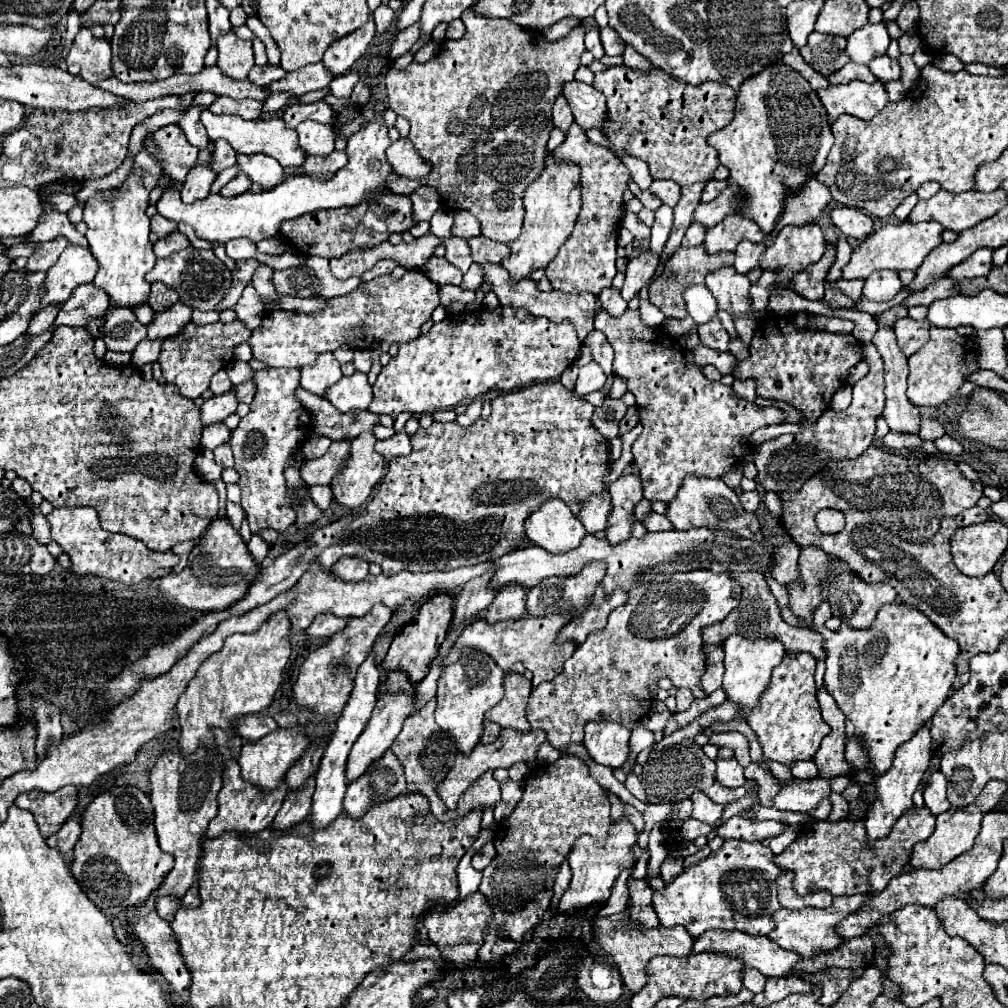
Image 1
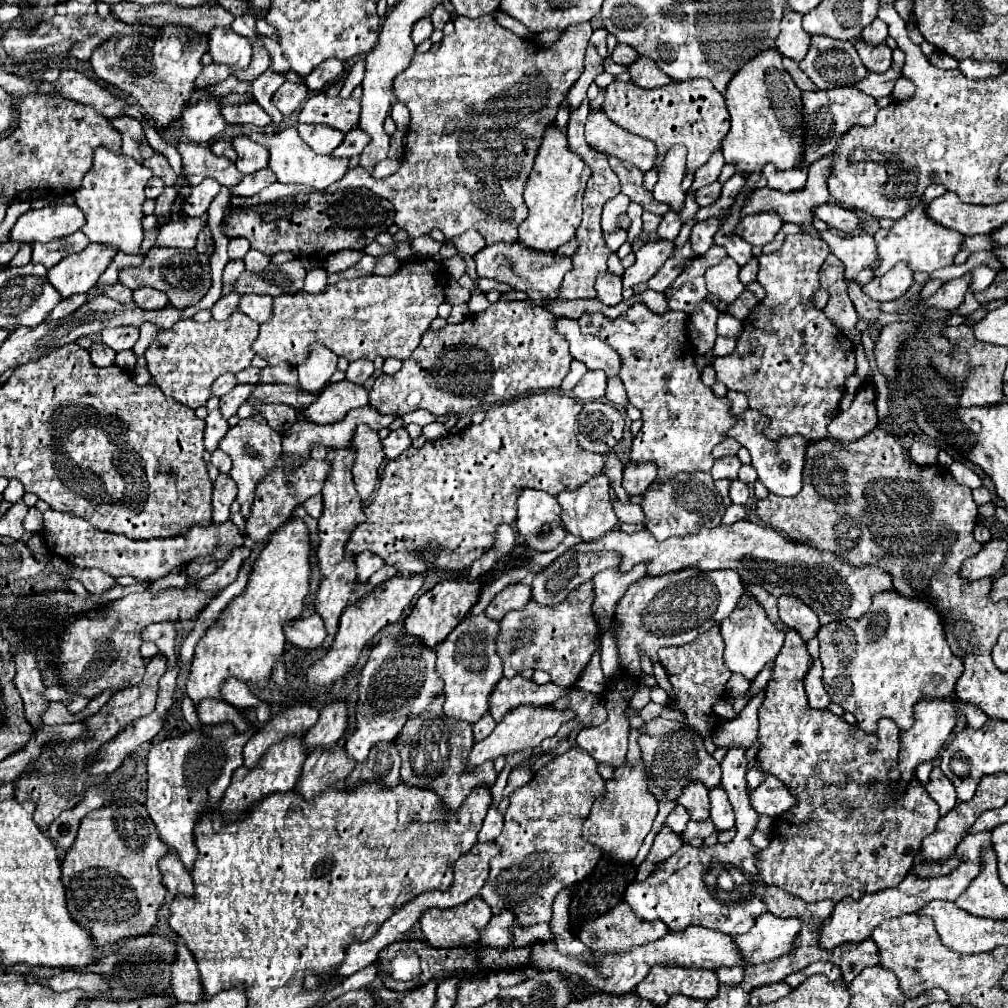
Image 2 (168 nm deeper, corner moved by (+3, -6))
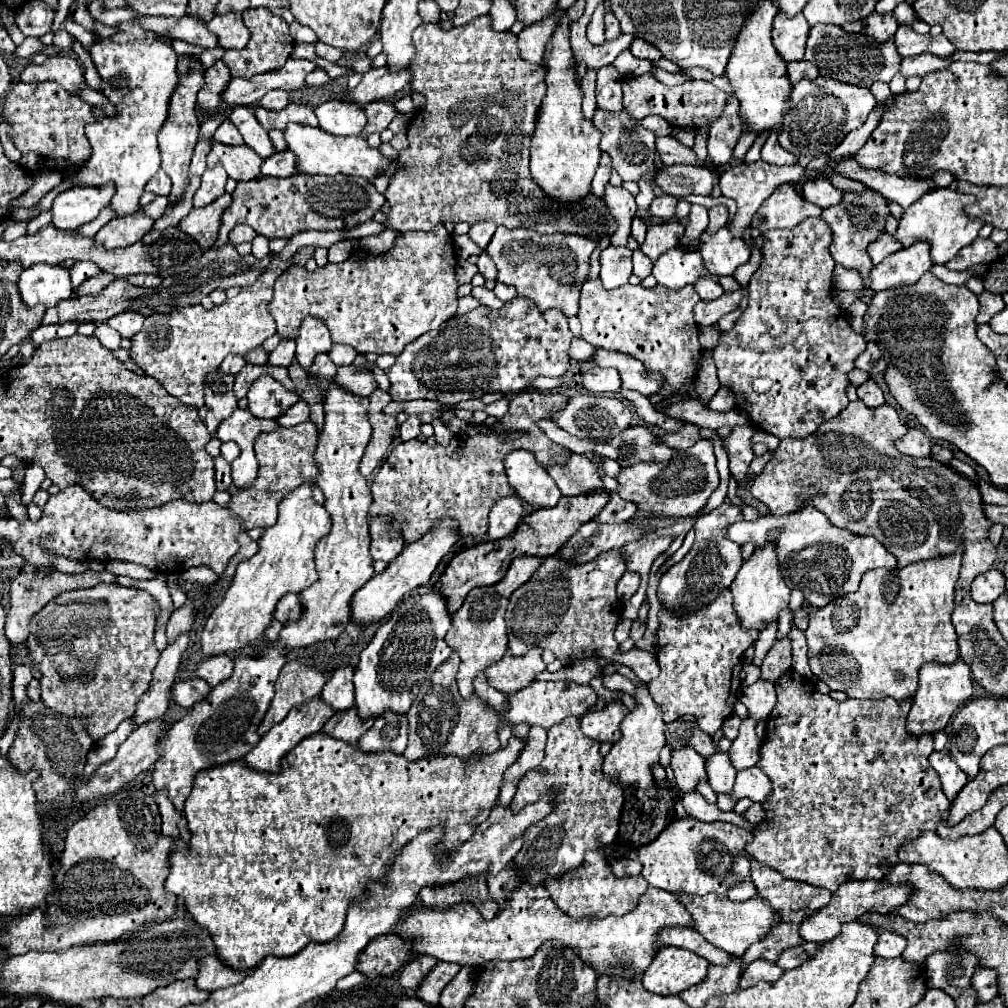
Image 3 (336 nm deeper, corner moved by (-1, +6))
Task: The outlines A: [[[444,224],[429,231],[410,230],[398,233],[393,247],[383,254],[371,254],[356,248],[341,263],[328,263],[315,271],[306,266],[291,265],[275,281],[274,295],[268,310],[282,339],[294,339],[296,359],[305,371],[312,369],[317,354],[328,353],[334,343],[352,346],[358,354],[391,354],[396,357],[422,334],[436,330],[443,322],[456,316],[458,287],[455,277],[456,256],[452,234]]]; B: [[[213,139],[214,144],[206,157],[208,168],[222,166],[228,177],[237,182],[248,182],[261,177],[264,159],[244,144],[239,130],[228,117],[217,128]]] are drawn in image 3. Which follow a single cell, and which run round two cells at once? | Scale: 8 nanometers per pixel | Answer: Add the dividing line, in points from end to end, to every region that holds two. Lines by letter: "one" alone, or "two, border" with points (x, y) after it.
A: two, border (294, 339), (303, 319), (306, 316), (315, 316), (325, 324), (333, 343)
B: two, border (214, 142), (217, 141), (226, 145), (243, 144)

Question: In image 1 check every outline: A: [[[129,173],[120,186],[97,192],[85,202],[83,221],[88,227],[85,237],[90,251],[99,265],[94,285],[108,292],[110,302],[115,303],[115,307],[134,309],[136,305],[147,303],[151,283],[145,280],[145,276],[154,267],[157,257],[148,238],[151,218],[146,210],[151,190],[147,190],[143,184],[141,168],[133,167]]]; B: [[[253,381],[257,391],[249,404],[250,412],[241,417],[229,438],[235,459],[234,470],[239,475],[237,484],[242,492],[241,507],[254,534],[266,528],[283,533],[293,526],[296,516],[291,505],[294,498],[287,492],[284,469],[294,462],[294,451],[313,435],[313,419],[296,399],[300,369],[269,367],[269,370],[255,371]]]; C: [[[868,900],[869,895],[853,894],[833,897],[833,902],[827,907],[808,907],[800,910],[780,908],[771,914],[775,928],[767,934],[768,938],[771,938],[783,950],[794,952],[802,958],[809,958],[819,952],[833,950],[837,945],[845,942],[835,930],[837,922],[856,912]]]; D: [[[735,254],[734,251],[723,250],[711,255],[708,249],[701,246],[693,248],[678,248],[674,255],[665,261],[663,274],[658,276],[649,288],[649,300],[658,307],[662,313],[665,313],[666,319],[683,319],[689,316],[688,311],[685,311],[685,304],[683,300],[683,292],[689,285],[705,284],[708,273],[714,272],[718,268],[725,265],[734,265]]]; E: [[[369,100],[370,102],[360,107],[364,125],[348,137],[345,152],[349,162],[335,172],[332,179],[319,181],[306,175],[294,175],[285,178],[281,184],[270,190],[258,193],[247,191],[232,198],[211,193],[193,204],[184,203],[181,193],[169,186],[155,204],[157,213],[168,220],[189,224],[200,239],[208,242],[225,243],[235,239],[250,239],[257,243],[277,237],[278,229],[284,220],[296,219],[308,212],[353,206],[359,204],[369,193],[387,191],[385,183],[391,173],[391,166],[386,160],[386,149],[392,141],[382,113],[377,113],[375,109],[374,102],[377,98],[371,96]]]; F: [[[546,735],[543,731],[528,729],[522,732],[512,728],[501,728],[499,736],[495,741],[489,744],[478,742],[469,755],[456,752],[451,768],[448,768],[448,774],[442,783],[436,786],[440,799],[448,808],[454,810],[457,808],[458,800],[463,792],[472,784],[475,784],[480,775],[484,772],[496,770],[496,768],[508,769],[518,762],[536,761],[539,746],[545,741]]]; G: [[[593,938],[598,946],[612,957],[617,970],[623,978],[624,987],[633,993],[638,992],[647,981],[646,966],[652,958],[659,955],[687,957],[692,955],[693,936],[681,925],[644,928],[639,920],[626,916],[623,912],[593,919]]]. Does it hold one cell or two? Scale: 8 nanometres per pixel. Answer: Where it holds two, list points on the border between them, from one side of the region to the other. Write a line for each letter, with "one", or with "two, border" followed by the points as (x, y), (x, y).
A: one
B: one
C: one
D: one
E: one
F: one
G: one

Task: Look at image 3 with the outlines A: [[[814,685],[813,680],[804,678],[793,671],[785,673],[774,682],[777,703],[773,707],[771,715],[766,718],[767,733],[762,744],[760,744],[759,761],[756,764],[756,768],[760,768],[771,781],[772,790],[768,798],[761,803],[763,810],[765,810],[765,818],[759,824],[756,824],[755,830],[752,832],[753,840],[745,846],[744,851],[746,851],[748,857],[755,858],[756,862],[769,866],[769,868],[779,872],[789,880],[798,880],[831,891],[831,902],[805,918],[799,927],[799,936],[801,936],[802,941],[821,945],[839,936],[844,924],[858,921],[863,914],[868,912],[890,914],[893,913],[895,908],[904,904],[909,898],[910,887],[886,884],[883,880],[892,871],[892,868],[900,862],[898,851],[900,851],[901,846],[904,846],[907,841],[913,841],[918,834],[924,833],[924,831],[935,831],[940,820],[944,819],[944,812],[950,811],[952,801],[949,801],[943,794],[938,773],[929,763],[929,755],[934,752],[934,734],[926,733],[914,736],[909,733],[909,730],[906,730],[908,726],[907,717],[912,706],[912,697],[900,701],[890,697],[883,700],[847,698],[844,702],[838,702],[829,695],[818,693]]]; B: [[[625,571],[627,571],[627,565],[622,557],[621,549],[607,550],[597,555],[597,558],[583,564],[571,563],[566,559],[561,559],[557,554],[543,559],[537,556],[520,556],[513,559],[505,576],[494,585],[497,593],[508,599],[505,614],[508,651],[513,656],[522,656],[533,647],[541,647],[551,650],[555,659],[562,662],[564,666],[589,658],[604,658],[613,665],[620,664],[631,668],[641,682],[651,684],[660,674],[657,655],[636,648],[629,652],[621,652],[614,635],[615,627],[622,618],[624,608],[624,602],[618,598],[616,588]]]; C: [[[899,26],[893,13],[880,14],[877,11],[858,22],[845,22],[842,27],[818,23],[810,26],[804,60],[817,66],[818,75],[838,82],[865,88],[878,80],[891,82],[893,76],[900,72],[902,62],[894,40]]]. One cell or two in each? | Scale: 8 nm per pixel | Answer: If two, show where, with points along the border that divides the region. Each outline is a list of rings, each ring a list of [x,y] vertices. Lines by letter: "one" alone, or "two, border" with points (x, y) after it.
A: two, border (882, 881), (853, 879), (841, 884), (832, 893)
B: two, border (541, 559), (540, 564), (528, 579), (508, 598)
C: two, border (841, 27), (849, 32), (872, 36), (881, 42), (891, 36), (893, 37)

